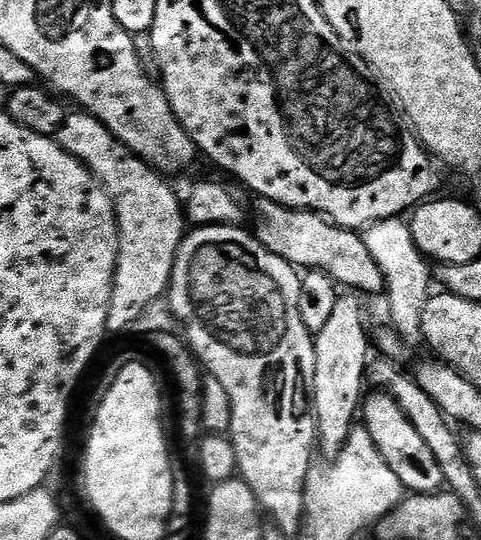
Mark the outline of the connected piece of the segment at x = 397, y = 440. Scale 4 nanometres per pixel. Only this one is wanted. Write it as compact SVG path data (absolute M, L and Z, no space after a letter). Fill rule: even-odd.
M373 391L364 398L359 409L359 417L363 426L370 432L375 447L379 449L383 460L395 473L405 491L415 493L440 493L445 485L443 467L439 467L439 459L435 459L431 447L427 447L427 439L415 431L415 423L403 415L403 409L389 393Z

